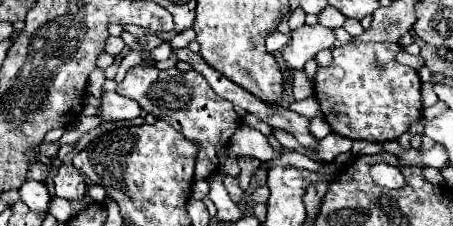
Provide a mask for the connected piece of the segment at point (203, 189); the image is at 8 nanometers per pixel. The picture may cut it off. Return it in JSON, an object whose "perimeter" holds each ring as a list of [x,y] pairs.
{"perimeter":[[[206,179],[195,180],[192,185],[191,196],[194,199],[202,200],[209,193],[209,181]]]}

